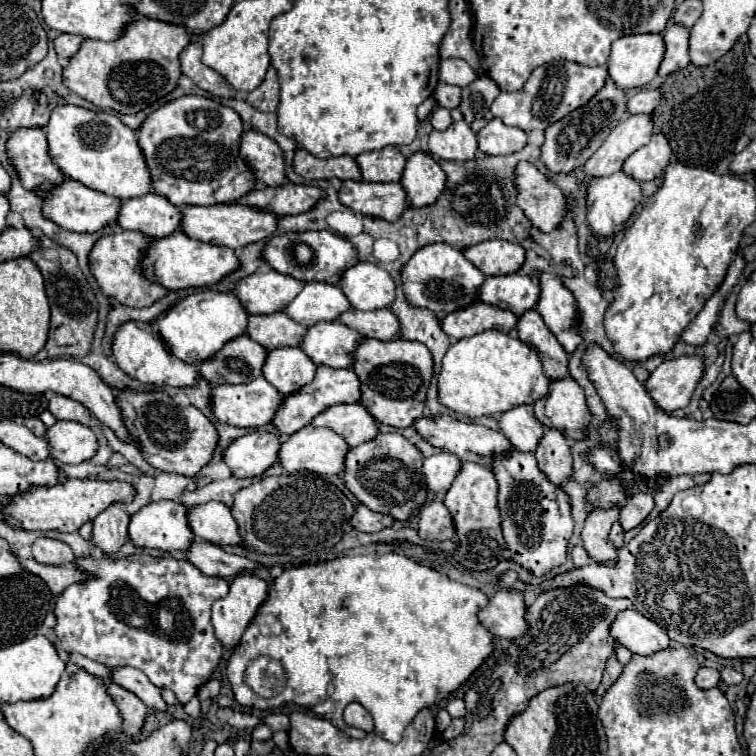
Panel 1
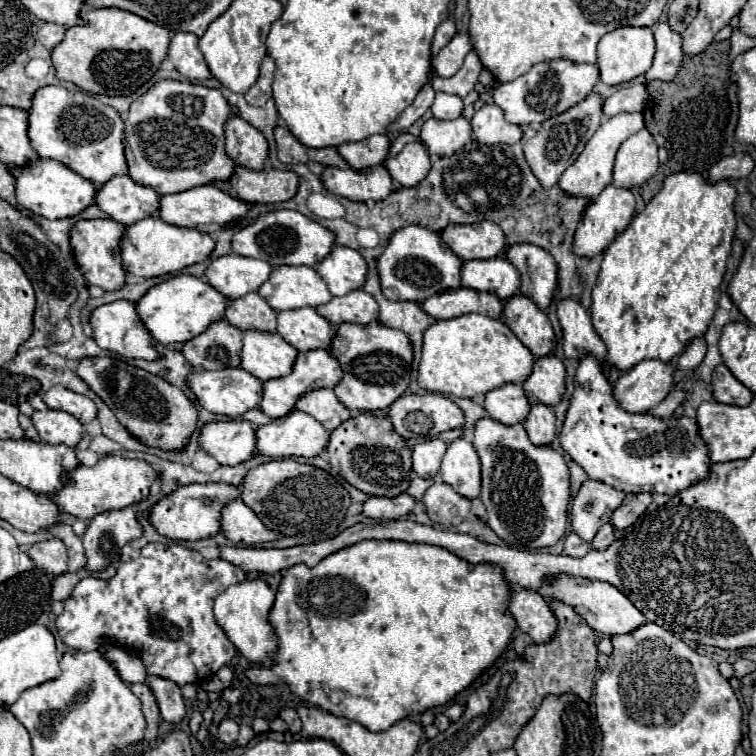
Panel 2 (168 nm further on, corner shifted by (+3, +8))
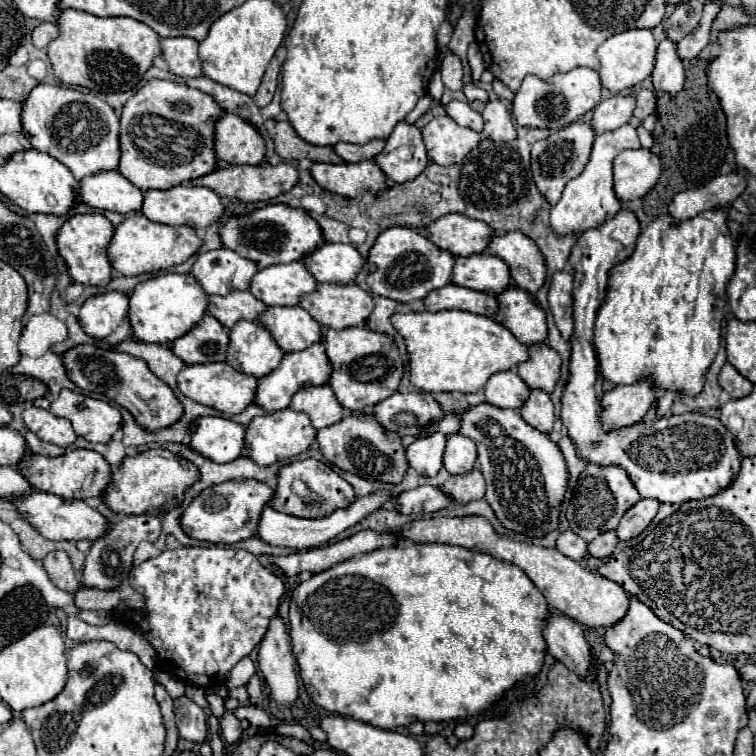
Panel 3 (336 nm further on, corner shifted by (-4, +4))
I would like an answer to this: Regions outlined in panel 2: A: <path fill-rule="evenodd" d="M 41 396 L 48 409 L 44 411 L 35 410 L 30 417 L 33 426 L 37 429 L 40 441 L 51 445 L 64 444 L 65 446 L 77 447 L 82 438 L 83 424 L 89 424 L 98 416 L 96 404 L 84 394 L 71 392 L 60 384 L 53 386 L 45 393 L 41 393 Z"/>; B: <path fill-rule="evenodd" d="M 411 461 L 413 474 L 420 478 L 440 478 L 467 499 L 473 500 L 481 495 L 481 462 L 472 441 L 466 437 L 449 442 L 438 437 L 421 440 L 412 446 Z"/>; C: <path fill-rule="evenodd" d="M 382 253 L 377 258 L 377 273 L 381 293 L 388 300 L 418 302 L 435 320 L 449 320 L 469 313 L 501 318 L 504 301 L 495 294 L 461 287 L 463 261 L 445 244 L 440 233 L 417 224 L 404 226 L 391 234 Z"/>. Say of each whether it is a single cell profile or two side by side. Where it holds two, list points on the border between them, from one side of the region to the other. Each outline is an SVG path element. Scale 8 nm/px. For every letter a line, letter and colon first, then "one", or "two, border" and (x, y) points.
A: two, border (48, 409), (62, 409), (70, 413), (82, 425)
B: two, border (448, 442), (440, 461), (439, 477)
C: two, border (460, 287), (433, 293), (420, 303)

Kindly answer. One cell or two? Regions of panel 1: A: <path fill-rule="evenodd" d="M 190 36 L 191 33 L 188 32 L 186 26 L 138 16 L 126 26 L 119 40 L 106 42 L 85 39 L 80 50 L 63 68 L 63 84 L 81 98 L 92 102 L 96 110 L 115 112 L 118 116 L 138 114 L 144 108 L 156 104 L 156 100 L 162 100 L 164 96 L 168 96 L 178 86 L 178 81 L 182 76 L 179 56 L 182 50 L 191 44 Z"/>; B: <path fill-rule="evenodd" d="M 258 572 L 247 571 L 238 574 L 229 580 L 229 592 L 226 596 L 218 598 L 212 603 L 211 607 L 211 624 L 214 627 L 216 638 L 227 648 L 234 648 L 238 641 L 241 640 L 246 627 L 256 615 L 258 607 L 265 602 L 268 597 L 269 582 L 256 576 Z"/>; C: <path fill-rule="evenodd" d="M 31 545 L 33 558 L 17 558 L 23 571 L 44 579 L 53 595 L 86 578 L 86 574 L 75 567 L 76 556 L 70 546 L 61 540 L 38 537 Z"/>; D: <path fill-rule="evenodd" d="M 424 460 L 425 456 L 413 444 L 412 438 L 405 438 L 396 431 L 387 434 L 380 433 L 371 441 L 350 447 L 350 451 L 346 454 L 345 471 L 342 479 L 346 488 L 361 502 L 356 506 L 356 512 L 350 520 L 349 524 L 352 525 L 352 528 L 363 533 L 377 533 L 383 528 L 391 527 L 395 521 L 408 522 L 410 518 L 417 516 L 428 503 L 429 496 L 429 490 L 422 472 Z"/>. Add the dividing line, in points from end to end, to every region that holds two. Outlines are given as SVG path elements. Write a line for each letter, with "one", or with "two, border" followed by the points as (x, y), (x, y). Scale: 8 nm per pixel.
A: one
B: one
C: two, border (33, 558), (48, 564), (69, 562), (73, 564)
D: two, border (361, 503), (374, 511), (390, 515), (395, 520)

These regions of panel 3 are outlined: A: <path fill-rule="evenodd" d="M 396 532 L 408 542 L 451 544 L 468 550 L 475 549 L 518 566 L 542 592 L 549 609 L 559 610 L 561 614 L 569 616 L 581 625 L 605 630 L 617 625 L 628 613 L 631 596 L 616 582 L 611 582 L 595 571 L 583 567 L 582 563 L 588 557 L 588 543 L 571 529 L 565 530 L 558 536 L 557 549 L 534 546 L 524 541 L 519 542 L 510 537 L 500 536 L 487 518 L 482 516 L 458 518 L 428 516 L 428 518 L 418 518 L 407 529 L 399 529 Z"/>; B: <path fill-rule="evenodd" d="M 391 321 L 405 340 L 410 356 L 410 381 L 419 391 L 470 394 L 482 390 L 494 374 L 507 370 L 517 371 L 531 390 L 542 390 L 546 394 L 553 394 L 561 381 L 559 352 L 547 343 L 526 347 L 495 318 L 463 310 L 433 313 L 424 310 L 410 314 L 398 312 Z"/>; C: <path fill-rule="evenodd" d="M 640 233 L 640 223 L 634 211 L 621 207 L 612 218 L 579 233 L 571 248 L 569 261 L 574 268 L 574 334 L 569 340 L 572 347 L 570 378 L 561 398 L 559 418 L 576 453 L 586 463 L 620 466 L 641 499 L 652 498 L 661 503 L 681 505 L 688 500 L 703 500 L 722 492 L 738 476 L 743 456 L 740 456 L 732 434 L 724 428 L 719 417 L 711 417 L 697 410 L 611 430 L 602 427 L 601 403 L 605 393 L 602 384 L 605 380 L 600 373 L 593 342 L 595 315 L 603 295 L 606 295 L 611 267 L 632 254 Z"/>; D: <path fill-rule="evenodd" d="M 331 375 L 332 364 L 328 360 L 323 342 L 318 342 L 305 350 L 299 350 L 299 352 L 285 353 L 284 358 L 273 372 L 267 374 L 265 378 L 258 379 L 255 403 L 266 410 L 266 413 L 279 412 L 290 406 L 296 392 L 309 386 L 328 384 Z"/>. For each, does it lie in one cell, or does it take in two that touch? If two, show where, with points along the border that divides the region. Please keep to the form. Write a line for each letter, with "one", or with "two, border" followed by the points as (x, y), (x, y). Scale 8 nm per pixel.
A: two, border (556, 549), (569, 557), (581, 564)
B: two, border (529, 347), (527, 360), (521, 363), (516, 368), (517, 370)
C: one
D: one

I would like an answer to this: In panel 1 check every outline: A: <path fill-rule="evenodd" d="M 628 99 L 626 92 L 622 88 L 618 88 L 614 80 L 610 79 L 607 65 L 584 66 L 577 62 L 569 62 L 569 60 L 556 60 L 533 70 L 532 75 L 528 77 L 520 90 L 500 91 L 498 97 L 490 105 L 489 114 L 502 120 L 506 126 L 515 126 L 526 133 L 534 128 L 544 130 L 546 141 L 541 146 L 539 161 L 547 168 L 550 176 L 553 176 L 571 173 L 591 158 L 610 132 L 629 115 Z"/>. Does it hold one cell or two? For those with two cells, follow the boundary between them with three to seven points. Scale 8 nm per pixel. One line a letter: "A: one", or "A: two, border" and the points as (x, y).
A: two, border (608, 76), (601, 88), (591, 98), (554, 121), (545, 131)

